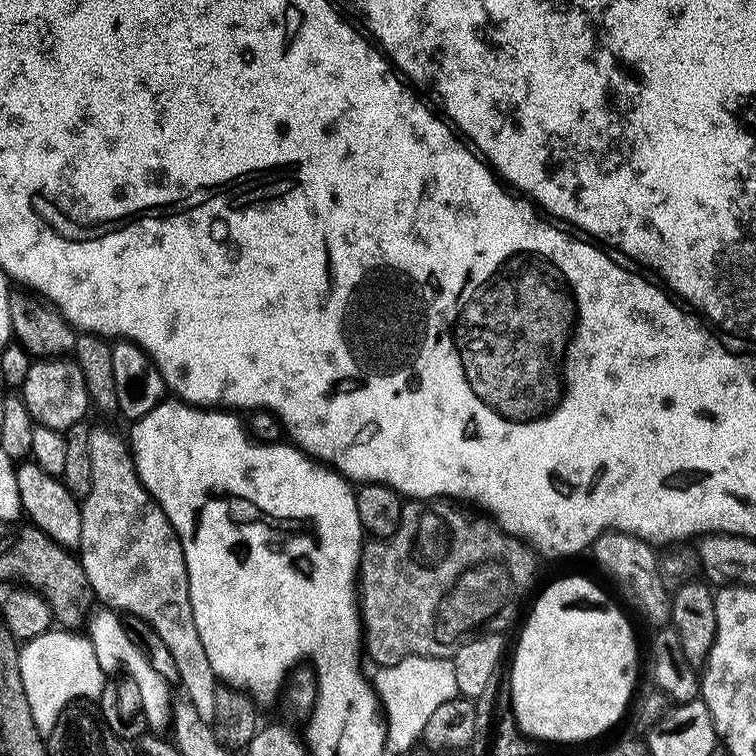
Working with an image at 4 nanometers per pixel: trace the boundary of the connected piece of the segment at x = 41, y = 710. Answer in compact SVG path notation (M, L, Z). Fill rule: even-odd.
M51 630L36 640L29 640L20 649L20 666L26 695L30 698L31 709L34 712L34 720L45 738L51 736L56 729L58 718L65 708L77 702L99 701L100 695L104 693L106 674L102 666L98 666L98 654L94 654L91 639L87 635L77 634L72 630Z

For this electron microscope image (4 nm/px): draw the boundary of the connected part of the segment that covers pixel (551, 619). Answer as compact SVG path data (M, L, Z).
M568 576L557 584L552 584L540 596L540 601L532 608L532 617L520 636L520 645L516 648L516 661L512 664L512 713L516 715L518 726L525 736L533 742L545 740L548 744L584 744L587 740L596 740L604 736L624 716L624 711L633 703L632 691L636 688L636 667L640 664L640 648L636 645L636 632L630 621L624 617L620 608L612 608L608 596L592 580L584 576Z

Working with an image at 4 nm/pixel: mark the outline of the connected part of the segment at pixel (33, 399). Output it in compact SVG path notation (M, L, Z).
M72 358L37 359L30 370L30 378L26 378L24 383L22 398L37 426L65 434L74 426L85 423L89 419L88 412L93 407L87 392L86 378Z

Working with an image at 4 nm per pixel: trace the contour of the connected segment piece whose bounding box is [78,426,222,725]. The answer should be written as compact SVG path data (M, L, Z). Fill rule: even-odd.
M99 426L93 427L92 441L90 442L90 463L92 467L92 473L94 473L94 490L90 490L90 498L86 498L82 501L82 538L78 547L78 559L83 564L86 570L86 578L90 582L92 587L93 597L97 601L100 600L105 609L111 610L117 614L123 614L125 617L133 616L134 618L140 618L144 622L149 623L150 626L158 632L159 637L166 642L170 648L174 659L178 664L178 674L180 675L179 683L184 686L182 688L183 695L188 696L190 702L194 704L198 715L202 718L202 722L212 725L214 722L214 714L218 706L218 690L222 687L221 681L216 679L214 674L214 666L210 666L210 658L206 654L206 646L202 646L202 634L198 634L198 622L194 622L194 606L192 605L192 599L190 598L190 574L188 573L188 567L186 566L186 554L184 553L184 547L182 542L178 538L178 534L174 530L174 526L166 518L164 511L160 509L160 504L156 499L152 497L148 491L142 486L140 476L136 473L136 460L132 456L132 449L129 441L124 440L118 433L108 429L99 428Z

